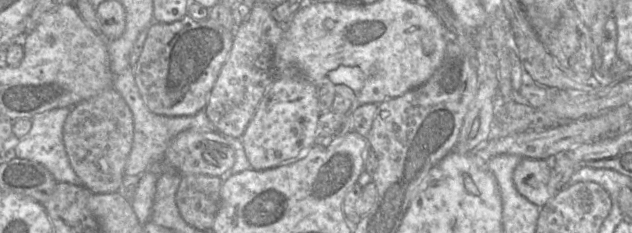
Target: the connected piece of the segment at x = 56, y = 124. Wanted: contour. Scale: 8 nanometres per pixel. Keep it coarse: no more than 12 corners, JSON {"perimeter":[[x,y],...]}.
{"perimeter":[[71,107],[32,117],[16,156],[58,183],[83,185],[69,162],[63,124]]}

